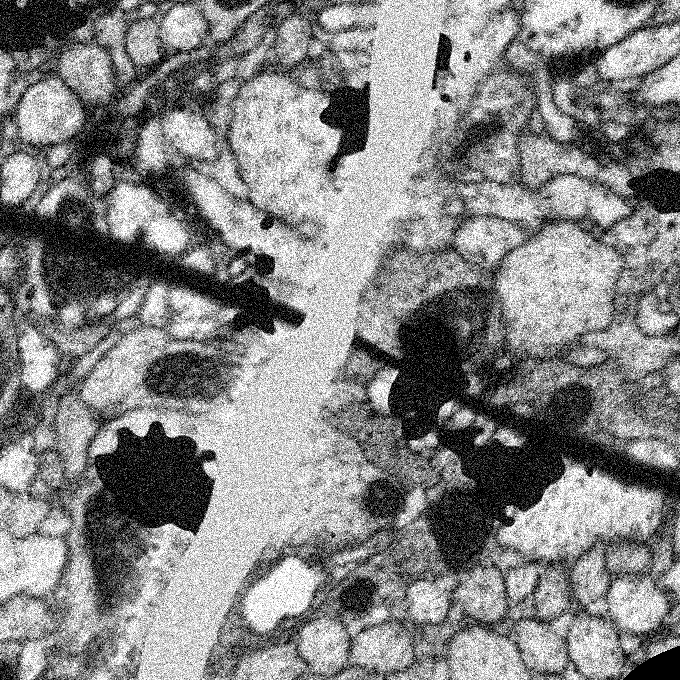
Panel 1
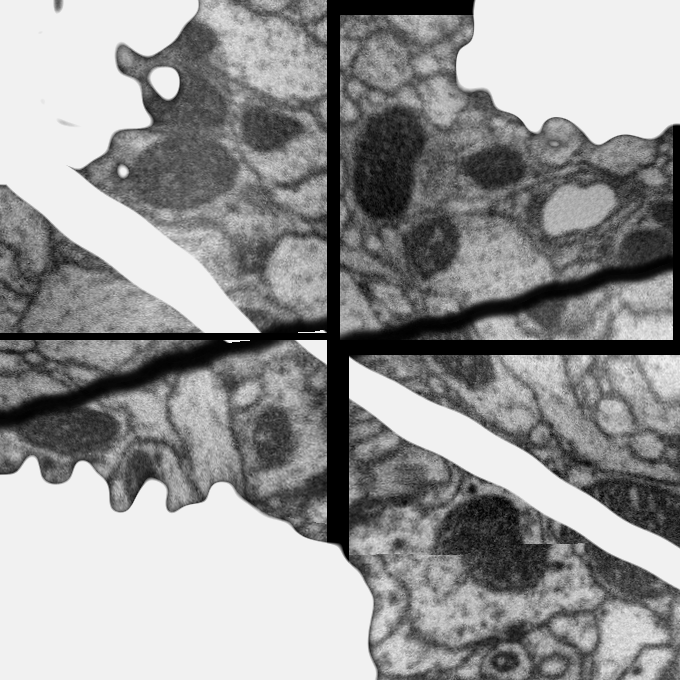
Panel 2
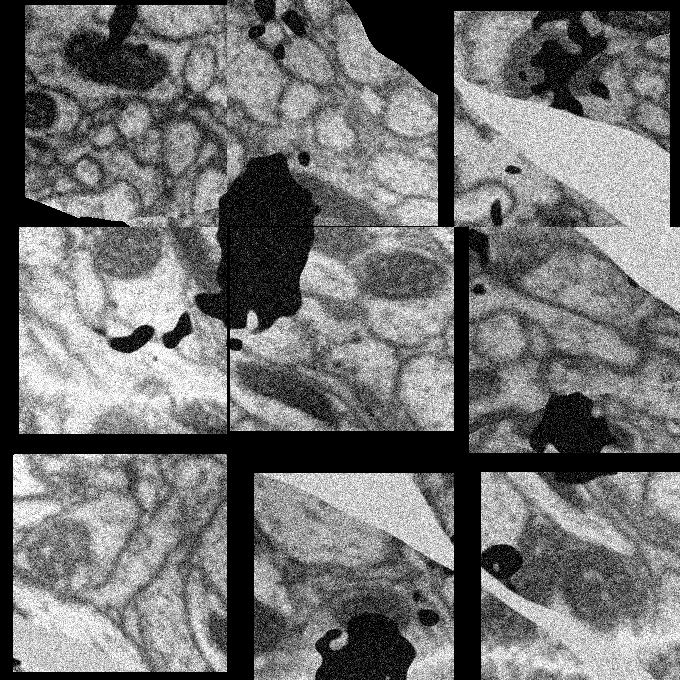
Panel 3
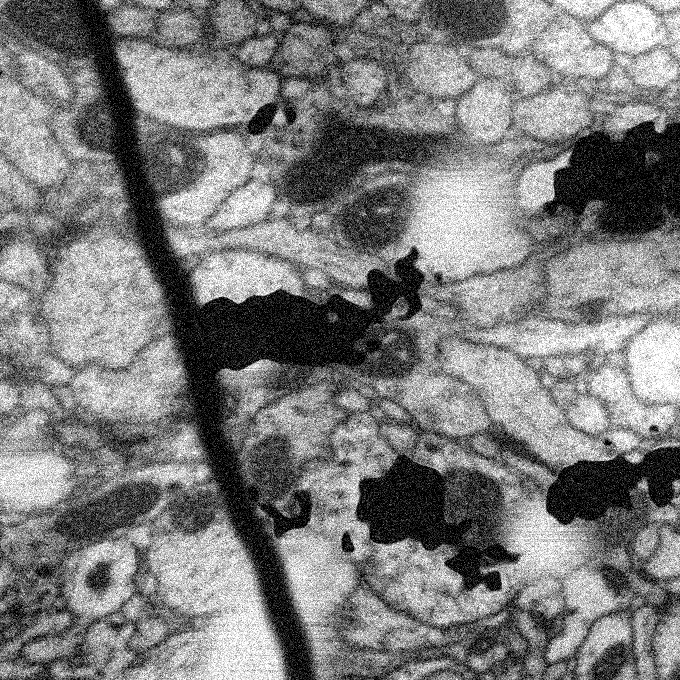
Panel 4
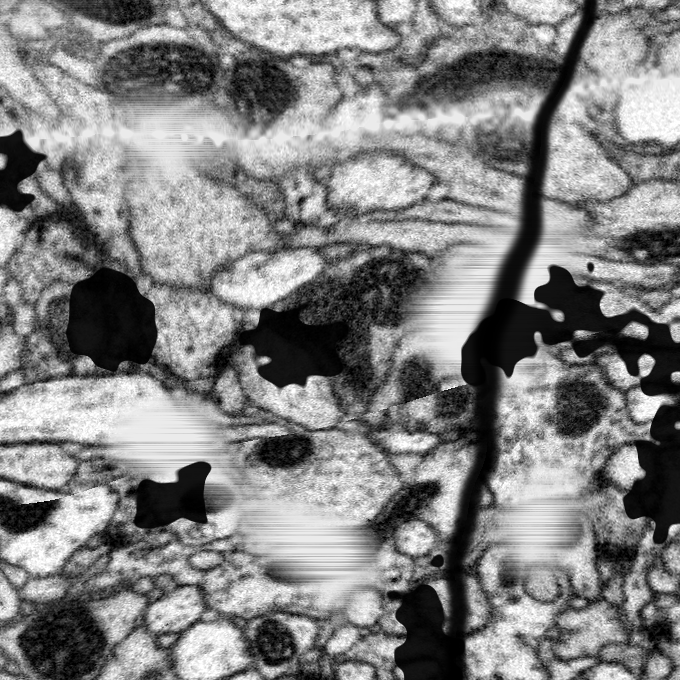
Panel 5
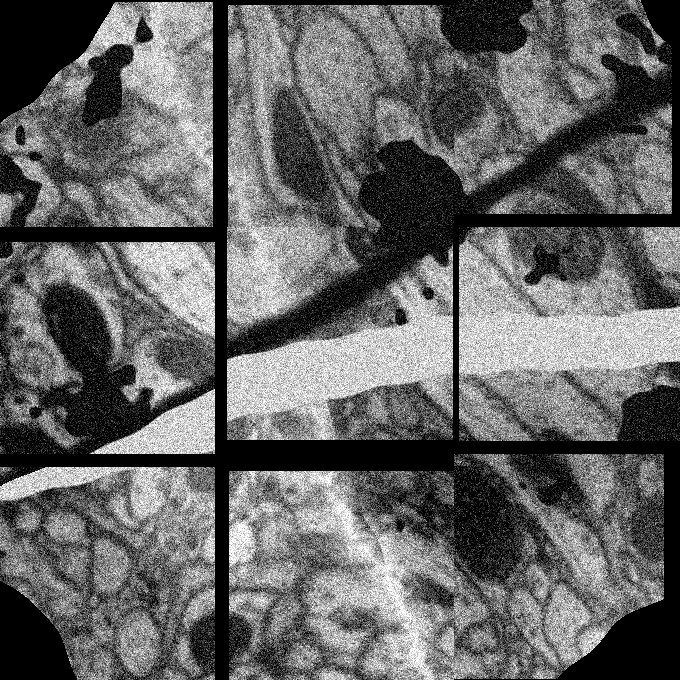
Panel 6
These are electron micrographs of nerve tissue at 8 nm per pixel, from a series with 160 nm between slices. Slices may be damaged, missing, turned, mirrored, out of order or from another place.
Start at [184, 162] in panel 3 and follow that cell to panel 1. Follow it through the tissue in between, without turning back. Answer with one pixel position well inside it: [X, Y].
[87, 71]

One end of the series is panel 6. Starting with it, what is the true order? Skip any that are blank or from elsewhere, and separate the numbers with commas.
6, 3, 5, 4, 2, 1

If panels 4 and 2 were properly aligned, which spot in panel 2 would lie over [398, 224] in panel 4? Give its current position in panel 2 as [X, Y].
[459, 241]

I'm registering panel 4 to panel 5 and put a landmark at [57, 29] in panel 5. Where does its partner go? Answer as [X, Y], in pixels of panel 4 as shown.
[19, 71]

